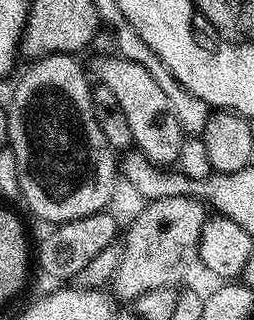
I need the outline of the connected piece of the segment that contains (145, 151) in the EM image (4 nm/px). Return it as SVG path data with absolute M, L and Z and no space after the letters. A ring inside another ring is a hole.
M120 56L112 57L95 59L93 70L91 66L92 77L94 79L97 77L96 81L100 85L111 88L111 93L118 98L124 114L127 115L133 146L141 154L147 156L151 164L162 168L176 167L179 160L179 148L183 141L183 131L179 116L175 116L171 108L171 100L167 100L163 88L159 88L155 76L151 76L151 72L143 68L143 64L135 64Z

